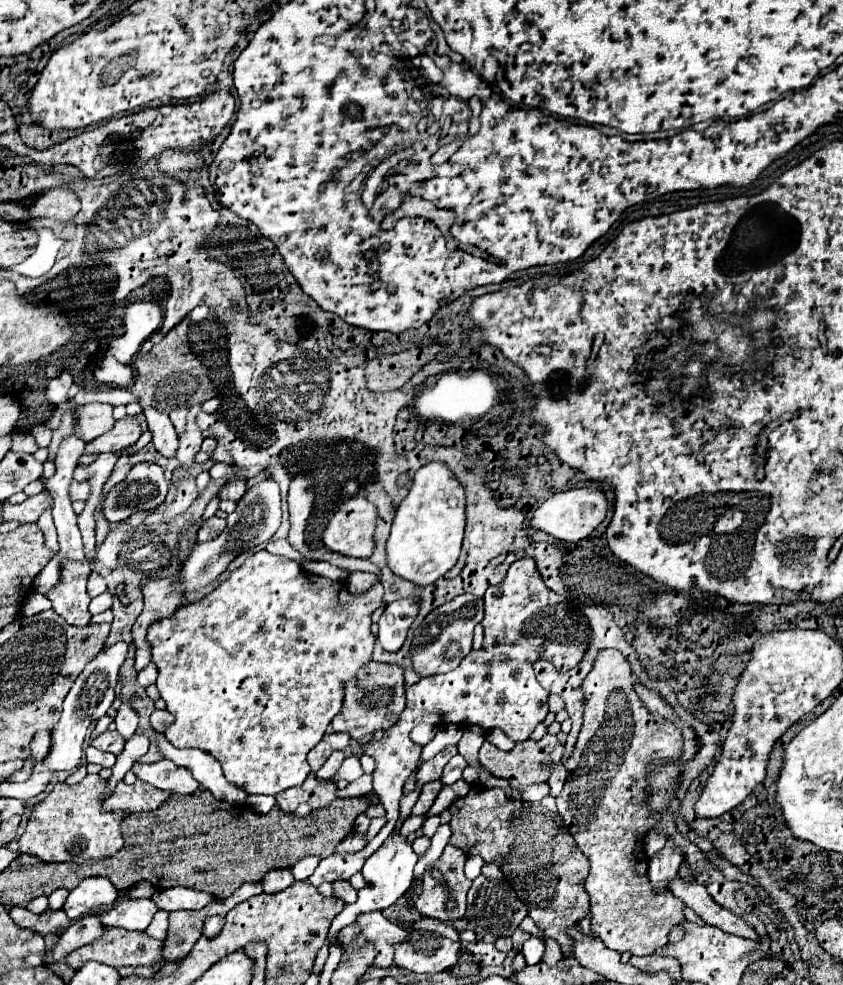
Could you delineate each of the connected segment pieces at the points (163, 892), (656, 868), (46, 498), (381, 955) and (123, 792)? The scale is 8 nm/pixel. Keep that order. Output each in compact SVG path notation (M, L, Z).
M171 887L171 889L159 889L153 895L153 901L159 909L175 911L175 909L201 909L213 901L221 901L219 897L203 891L193 891L185 887Z
M671 841L649 861L649 879L655 893L669 891L669 881L677 877L677 871L683 863L683 855L673 847Z
M46 489L39 494L35 495L35 497L25 499L23 503L15 503L15 505L9 503L9 501L5 501L1 505L3 523L9 523L9 521L33 523L33 521L37 521L37 517L40 517L45 509L53 506L53 498Z
M363 913L355 919L355 925L359 927L359 933L365 937L365 941L373 943L375 967L389 967L393 963L393 945L407 939L409 935L407 929L397 927L381 913Z
M135 781L133 785L119 783L109 799L103 801L103 811L123 811L125 815L155 811L171 797L169 791L161 791L145 781Z

